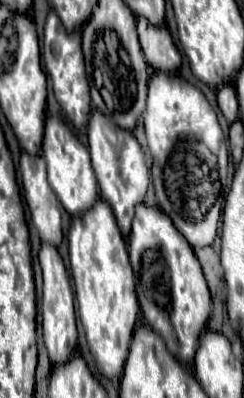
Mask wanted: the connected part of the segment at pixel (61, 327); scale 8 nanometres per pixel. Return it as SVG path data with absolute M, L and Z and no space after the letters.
M43 244L41 252L39 252L39 264L41 264L41 270L43 270L43 306L41 306L43 338L45 338L53 366L59 366L59 364L67 362L67 358L73 354L73 350L77 346L75 296L73 296L71 278L67 274L67 268L65 268L63 258L59 256L57 248L49 248L49 244Z

